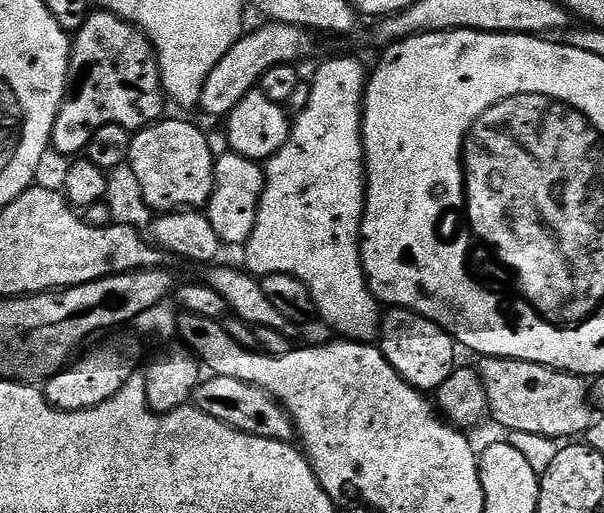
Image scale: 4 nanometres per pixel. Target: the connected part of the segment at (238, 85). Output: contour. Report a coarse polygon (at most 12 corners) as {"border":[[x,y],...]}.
{"border":[[262,23],[216,63],[200,109],[225,119],[264,74],[301,62],[311,34]]}

